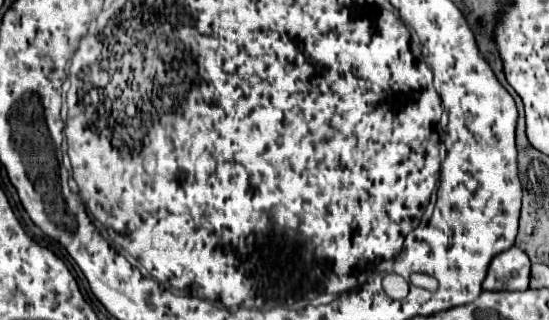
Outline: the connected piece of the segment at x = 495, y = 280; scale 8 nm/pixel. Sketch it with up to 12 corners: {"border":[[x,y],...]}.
{"border":[[511,247],[493,257],[485,291],[529,289],[529,257]]}

